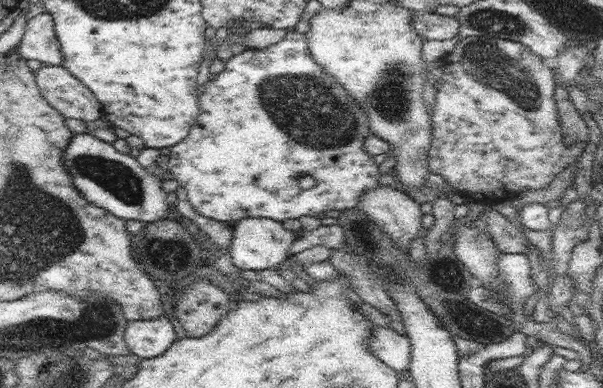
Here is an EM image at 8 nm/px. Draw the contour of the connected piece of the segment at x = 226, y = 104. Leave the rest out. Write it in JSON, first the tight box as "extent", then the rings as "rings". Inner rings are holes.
{"extent":[162,27,380,223],"rings":[[[294,27],[289,28],[287,35],[279,43],[261,50],[246,48],[240,55],[235,55],[226,62],[225,69],[204,84],[205,91],[198,97],[197,123],[191,127],[183,141],[170,147],[171,153],[162,162],[173,174],[173,179],[178,185],[186,189],[193,210],[205,217],[231,223],[242,220],[244,217],[268,217],[282,222],[284,219],[298,219],[303,215],[316,216],[331,210],[341,212],[345,209],[358,208],[361,196],[380,185],[379,164],[375,162],[374,156],[364,150],[365,140],[372,134],[367,114],[333,76],[323,73],[323,69],[313,61],[306,33],[299,33]]]}

